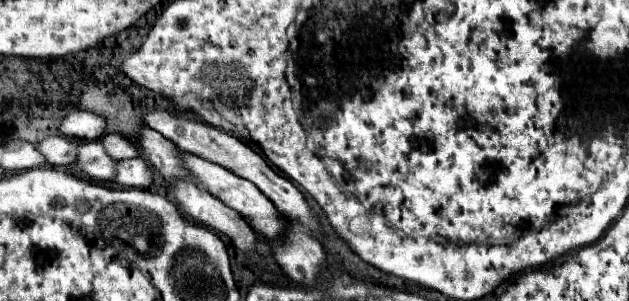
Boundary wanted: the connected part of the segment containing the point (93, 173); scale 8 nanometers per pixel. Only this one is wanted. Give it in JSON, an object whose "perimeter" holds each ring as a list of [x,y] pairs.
{"perimeter":[[[84,142],[78,146],[76,166],[84,174],[88,174],[92,180],[112,180],[116,172],[116,160],[112,160],[102,144],[96,142]]]}

